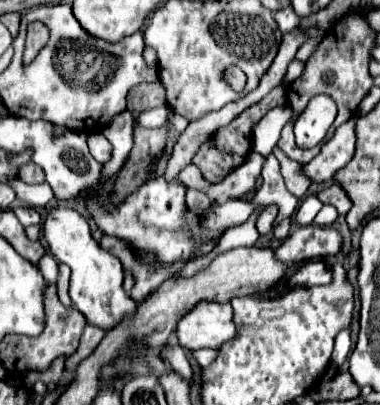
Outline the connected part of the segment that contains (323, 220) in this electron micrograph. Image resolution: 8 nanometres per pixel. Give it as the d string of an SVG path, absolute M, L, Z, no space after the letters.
M324 206L318 212L318 216L314 218L314 224L318 224L318 226L330 226L336 220L336 216L338 216L338 212L336 212L334 206Z

